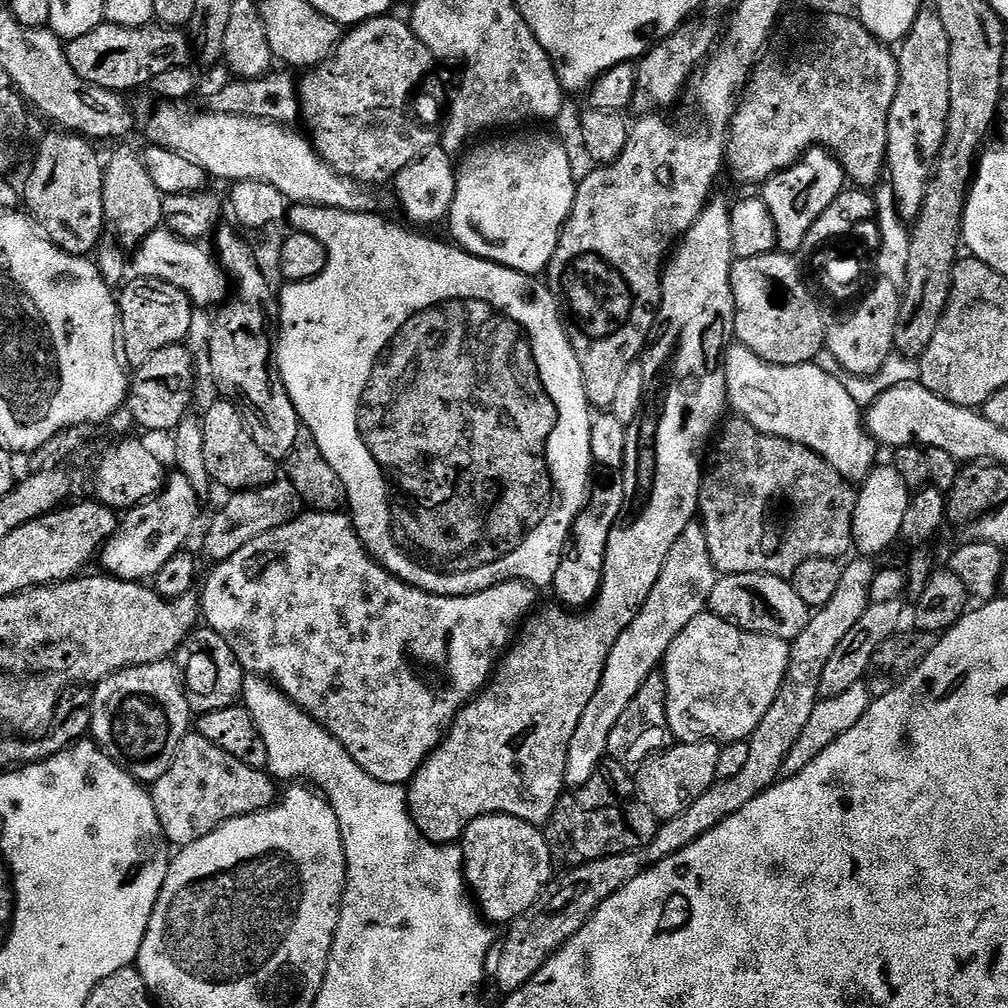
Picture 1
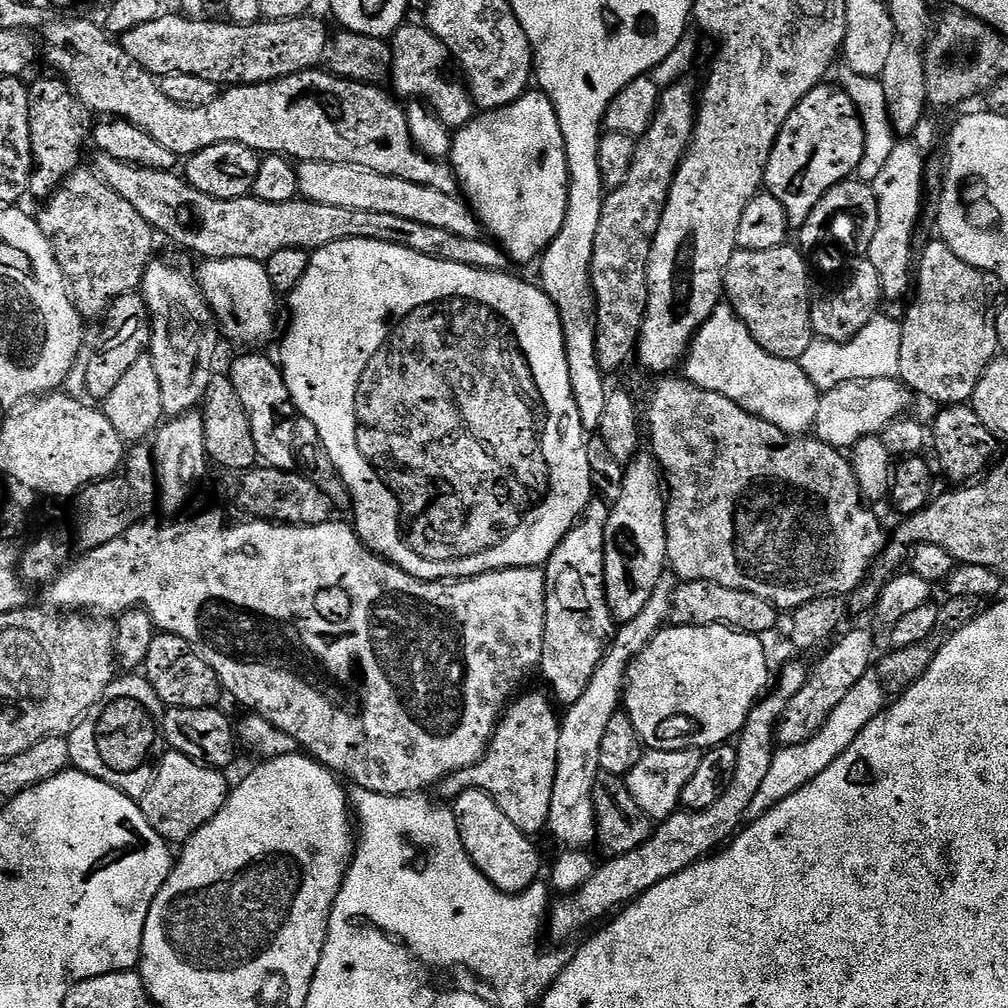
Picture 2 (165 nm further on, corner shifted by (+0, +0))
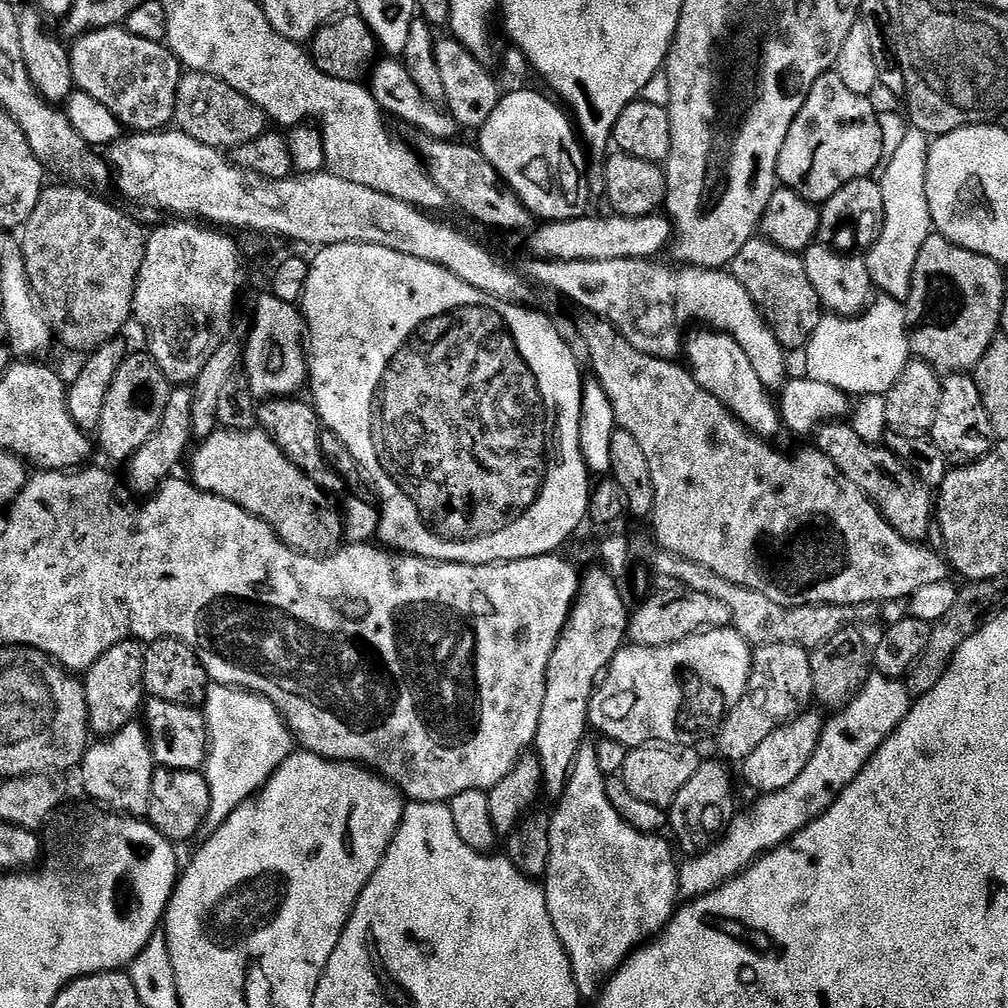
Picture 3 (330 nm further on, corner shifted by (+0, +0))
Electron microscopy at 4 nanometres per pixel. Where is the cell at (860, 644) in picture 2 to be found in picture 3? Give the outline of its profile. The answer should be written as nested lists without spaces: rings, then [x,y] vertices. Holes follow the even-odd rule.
[[[805,710],[800,715],[793,716],[788,723],[781,725],[759,742],[758,748],[742,761],[744,780],[756,794],[786,790],[786,786],[790,786],[790,782],[794,782],[794,778],[798,778],[798,774],[806,770],[810,758],[814,758],[814,750],[818,746],[820,735],[824,733],[826,723],[825,717],[822,718],[812,711]]]

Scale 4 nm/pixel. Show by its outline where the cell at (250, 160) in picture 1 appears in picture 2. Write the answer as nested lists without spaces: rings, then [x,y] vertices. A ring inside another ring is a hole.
[[[310,162],[299,165],[300,196],[305,200],[322,202],[322,206],[342,206],[345,210],[375,210],[381,214],[395,214],[423,222],[426,226],[438,226],[450,230],[460,238],[481,238],[482,225],[472,211],[467,199],[459,195],[430,190],[430,186],[418,186],[414,182],[402,182],[402,178],[390,178],[378,174],[378,170],[366,170],[366,166],[350,166],[346,162]]]

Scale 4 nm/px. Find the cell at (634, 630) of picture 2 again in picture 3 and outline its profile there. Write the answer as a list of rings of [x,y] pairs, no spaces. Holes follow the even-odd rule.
[[[586,742],[578,750],[572,776],[555,808],[556,813],[550,816],[550,862],[542,877],[546,906],[550,922],[554,922],[554,930],[570,958],[577,990],[581,997],[596,998],[624,961],[637,948],[659,936],[671,922],[680,896],[678,860],[672,857],[673,845],[668,845],[663,835],[648,836],[634,830],[634,826],[627,824],[618,810],[610,806],[610,798],[606,798],[606,777],[596,757],[595,743]]]

